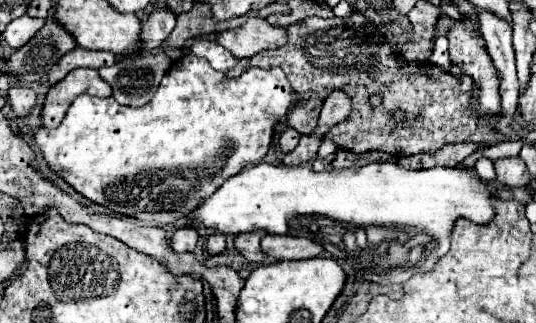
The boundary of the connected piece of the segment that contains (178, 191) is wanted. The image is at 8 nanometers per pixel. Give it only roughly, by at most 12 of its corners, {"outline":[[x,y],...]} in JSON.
{"outline":[[187,52],[141,108],[35,128],[83,198],[183,226],[293,108],[281,68]]}

